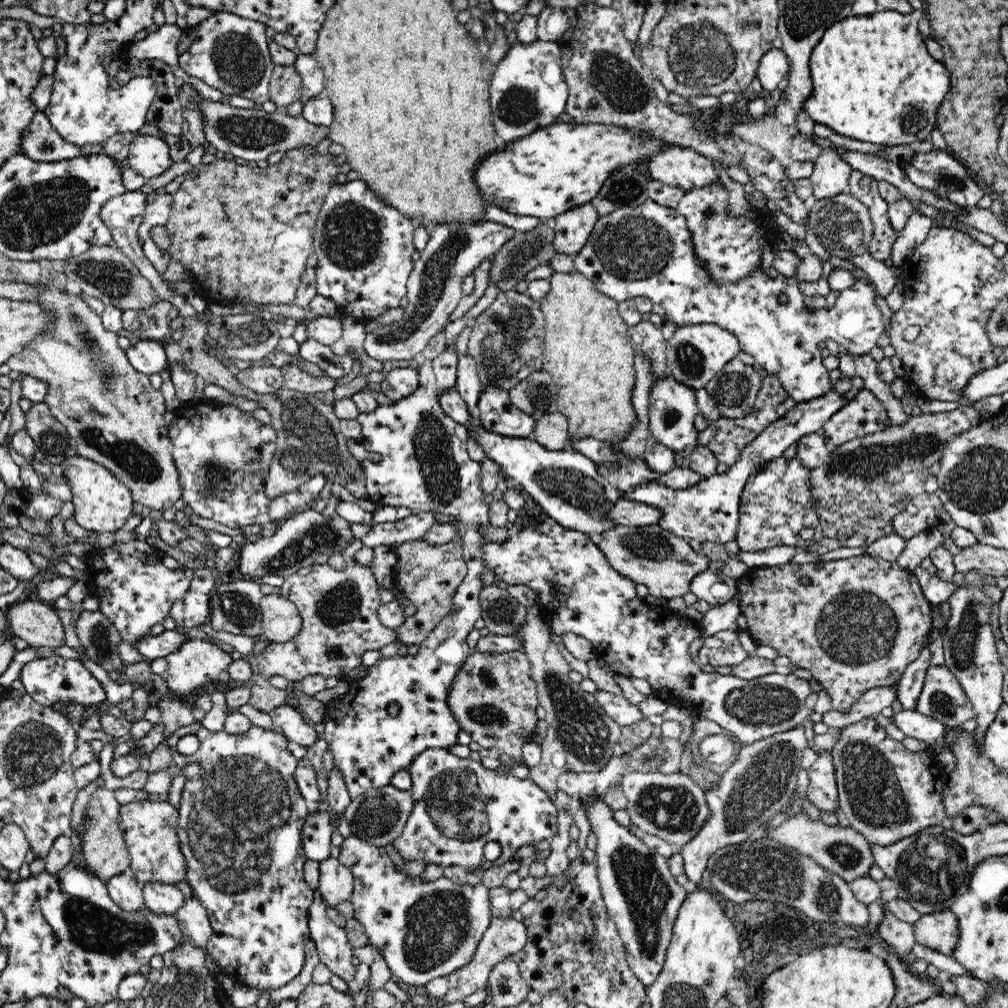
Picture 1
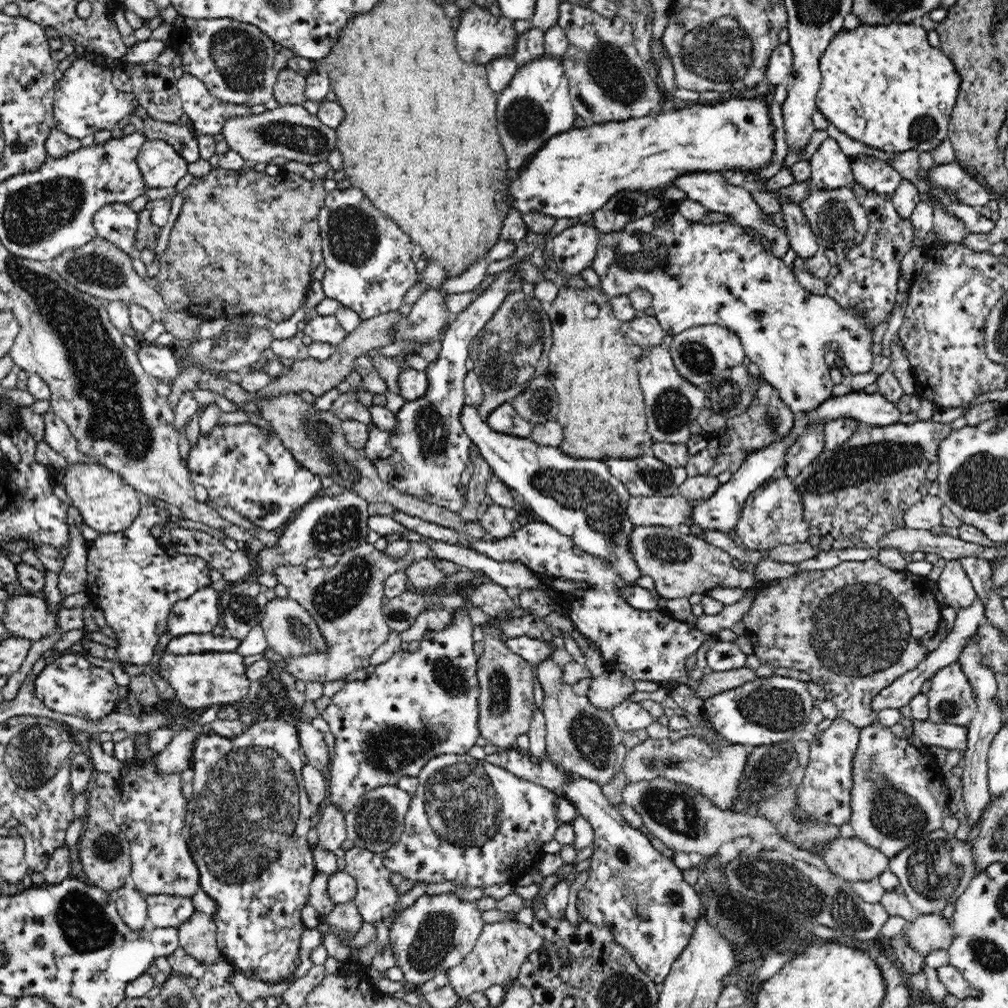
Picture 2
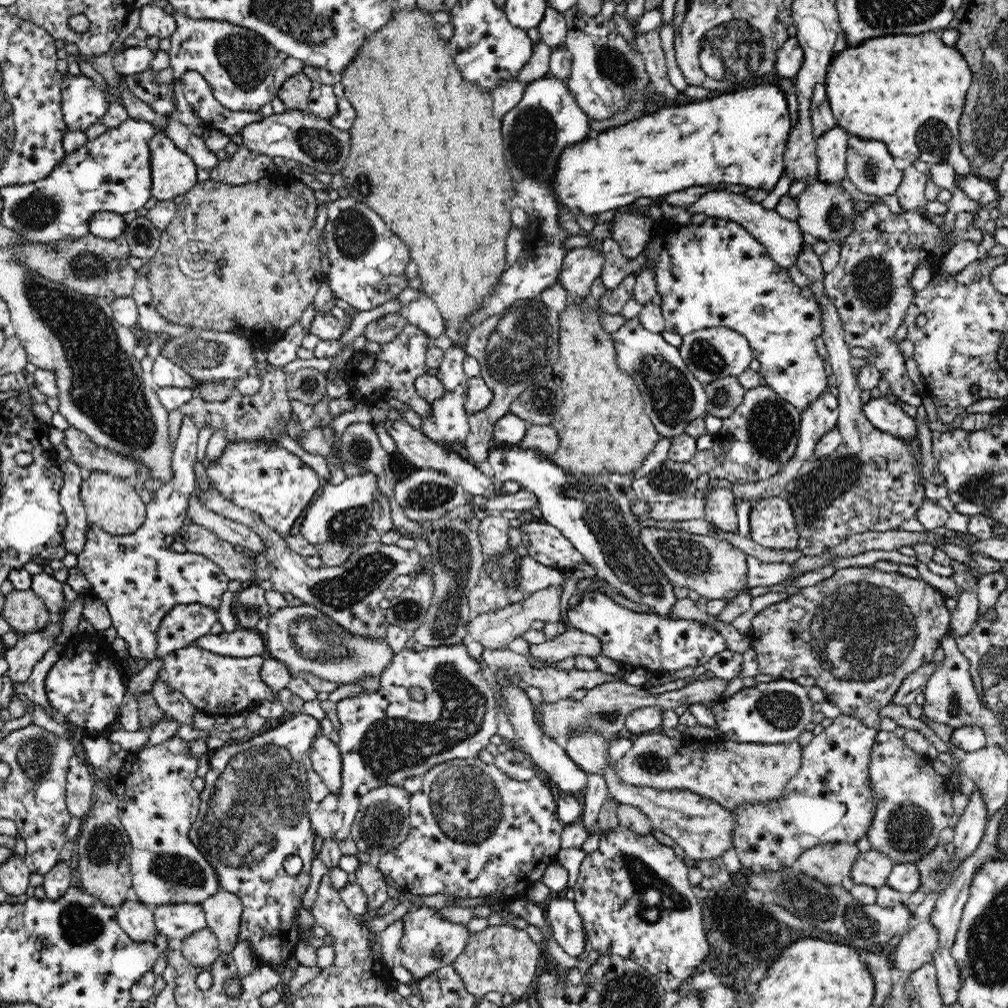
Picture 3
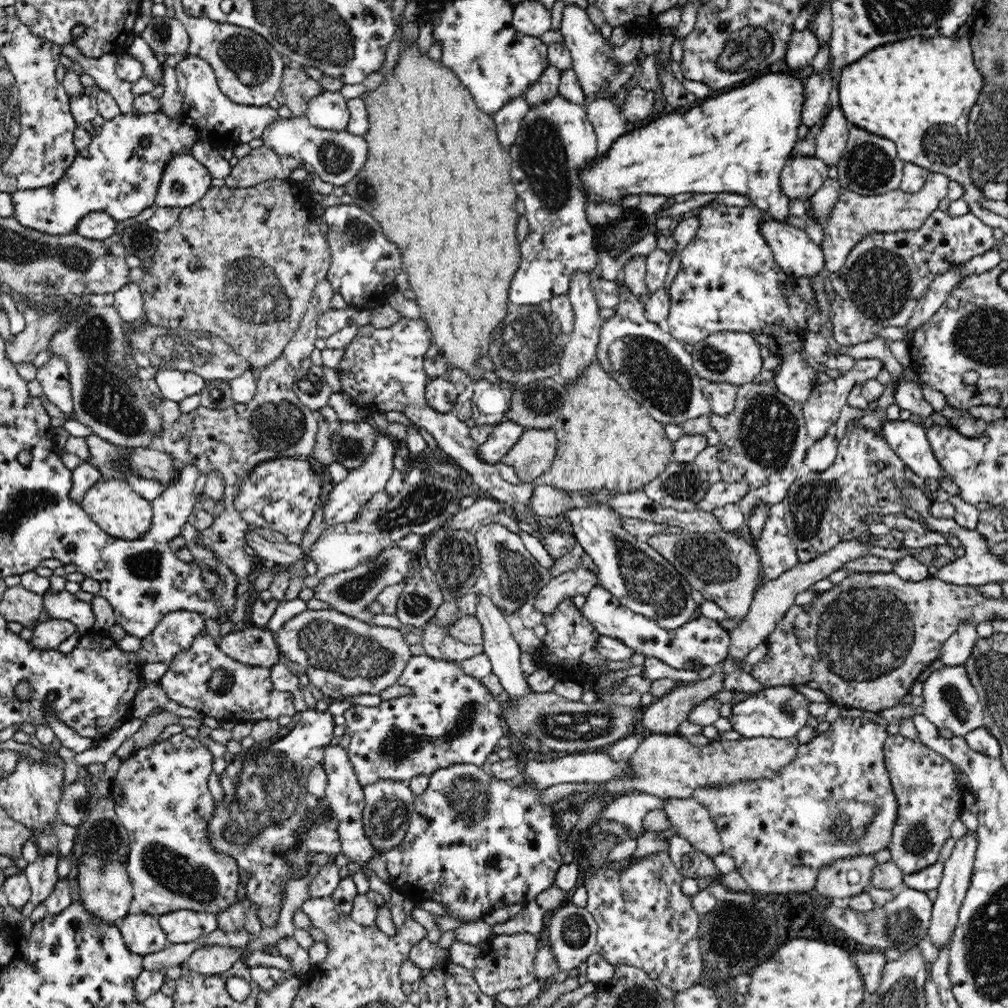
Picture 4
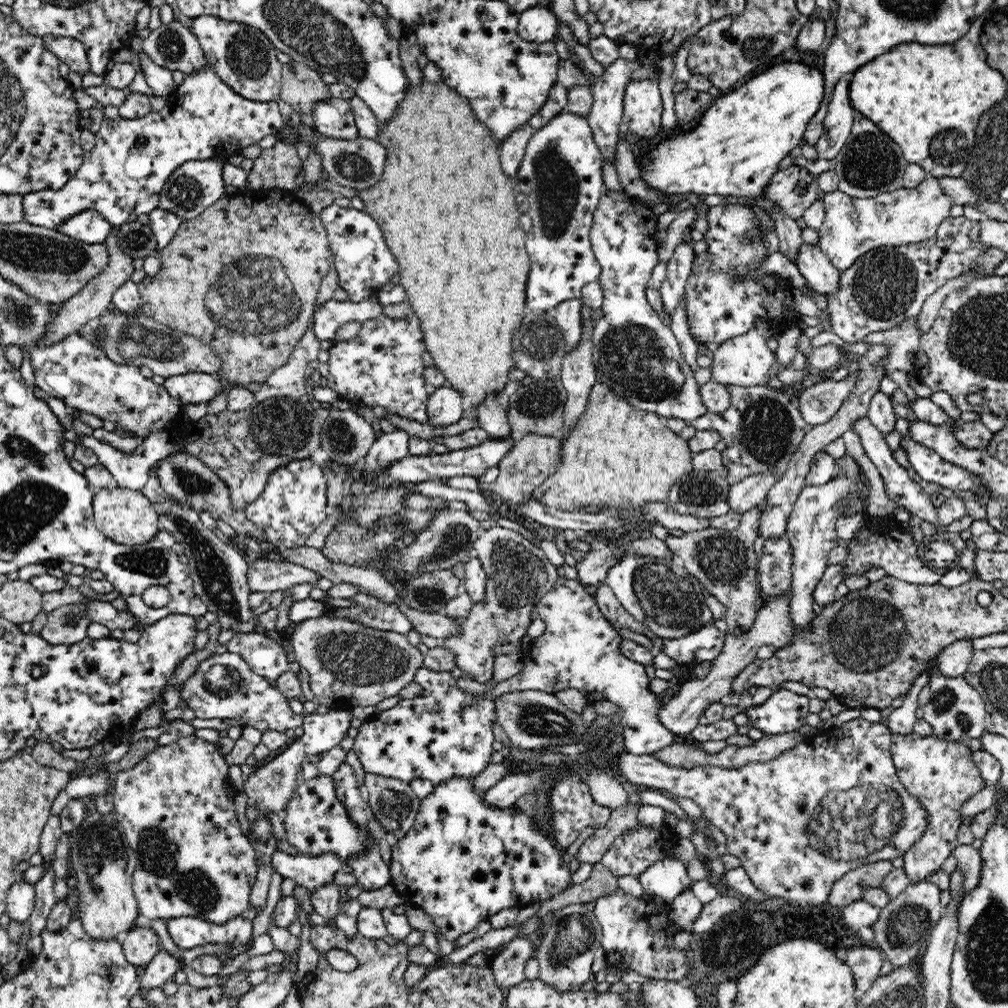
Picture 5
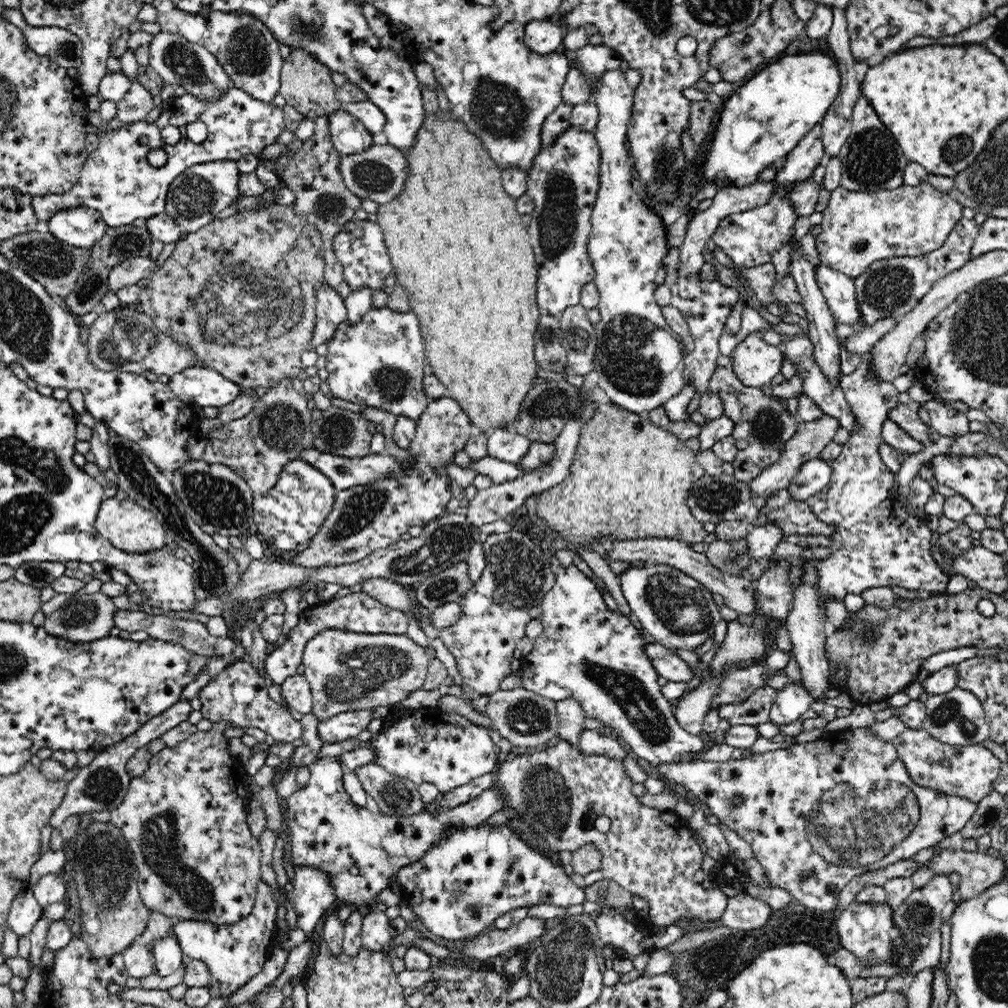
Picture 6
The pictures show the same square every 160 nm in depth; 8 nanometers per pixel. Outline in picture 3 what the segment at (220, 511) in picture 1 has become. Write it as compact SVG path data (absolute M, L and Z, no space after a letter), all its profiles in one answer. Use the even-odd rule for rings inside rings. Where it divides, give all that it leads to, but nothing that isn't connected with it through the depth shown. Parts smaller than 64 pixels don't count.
M230 441L223 454L209 466L206 466L206 484L214 487L222 498L233 502L240 508L255 512L272 530L286 538L302 514L315 499L323 485L318 472L308 467L296 454L289 452L283 446L266 441Z

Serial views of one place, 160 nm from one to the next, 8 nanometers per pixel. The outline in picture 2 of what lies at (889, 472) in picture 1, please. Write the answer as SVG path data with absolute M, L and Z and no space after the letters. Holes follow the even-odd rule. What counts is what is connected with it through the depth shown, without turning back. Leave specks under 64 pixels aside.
M915 421L912 424L904 424L901 422L894 423L891 425L886 425L883 427L871 427L870 425L860 424L854 434L848 438L846 442L843 442L836 449L828 450L824 448L824 452L820 454L818 459L814 460L813 463L808 464L802 469L802 472L792 479L796 483L796 489L800 491L800 497L802 497L802 510L804 515L804 521L808 523L810 527L810 536L808 544L819 548L822 552L828 552L830 550L841 550L844 548L876 548L877 545L886 537L888 532L898 530L906 527L904 524L903 514L906 509L909 509L915 502L918 502L922 497L928 494L928 487L930 481L926 477L926 469L933 462L938 460L938 446L940 442L948 437L948 434L952 432L953 429L950 423L940 423L934 421Z

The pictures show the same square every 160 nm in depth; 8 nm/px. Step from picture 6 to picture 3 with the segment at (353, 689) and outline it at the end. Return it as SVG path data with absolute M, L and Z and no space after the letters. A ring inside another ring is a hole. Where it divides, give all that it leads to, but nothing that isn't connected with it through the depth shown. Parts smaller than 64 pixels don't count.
M309 605L286 606L286 608L276 610L274 614L268 616L267 631L263 635L267 655L285 663L290 675L297 677L299 672L307 670L312 675L316 675L326 681L334 682L339 686L356 684L356 682L369 677L380 678L382 671L392 662L393 656L395 655L392 653L385 638L372 640L367 636L354 636L352 633L346 633L332 619L328 619L326 614Z

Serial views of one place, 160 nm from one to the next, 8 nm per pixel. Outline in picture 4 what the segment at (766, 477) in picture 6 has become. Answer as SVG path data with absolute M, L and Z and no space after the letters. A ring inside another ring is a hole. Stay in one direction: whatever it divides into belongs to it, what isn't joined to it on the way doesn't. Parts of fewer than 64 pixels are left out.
M719 481L710 483L705 495L696 503L698 511L712 512L715 508L725 504L738 503L746 498L749 493L748 485L745 482L725 483Z

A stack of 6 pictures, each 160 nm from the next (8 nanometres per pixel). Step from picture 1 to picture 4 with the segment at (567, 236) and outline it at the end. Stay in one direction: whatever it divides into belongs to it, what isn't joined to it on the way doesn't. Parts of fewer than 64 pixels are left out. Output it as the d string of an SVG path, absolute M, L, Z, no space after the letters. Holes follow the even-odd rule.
M574 271L569 284L567 295L573 306L575 321L571 332L572 340L565 346L563 359L560 363L559 373L564 379L563 386L575 381L584 369L591 366L593 358L597 355L601 327L604 325L605 320L600 317L600 308L594 298L592 285L590 285L591 278L590 273L586 273L586 271Z

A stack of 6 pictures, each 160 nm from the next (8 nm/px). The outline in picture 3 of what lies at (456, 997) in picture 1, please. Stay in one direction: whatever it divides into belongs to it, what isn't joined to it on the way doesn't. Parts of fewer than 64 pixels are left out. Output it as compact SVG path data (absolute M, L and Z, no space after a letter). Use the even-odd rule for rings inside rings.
M512 925L490 926L468 938L464 952L451 964L460 975L464 988L482 998L488 992L508 993L517 1001L527 997L533 988L540 966L540 950L526 929Z

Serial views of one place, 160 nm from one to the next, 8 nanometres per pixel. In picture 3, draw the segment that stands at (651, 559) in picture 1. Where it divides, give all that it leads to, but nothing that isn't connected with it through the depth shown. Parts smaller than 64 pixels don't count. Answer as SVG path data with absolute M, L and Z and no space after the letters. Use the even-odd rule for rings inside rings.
M642 527L639 535L652 559L658 562L662 573L670 579L674 587L696 591L708 601L726 600L727 604L747 588L747 555L726 540L684 530L677 532L676 528L666 530L662 527Z

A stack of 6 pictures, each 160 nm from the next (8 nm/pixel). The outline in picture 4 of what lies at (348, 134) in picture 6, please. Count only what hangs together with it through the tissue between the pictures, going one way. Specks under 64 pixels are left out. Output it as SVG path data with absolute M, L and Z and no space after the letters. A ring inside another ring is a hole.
M325 91L308 102L305 116L311 126L322 130L346 131L350 111L340 92Z

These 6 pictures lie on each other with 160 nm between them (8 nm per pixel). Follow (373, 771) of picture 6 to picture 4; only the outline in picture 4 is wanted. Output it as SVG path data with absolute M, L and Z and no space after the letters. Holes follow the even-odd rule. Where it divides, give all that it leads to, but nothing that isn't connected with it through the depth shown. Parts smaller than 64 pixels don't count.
M378 780L363 787L365 805L362 811L362 825L365 837L378 853L395 851L408 833L410 814L414 810L416 795L410 790L408 782L394 780Z

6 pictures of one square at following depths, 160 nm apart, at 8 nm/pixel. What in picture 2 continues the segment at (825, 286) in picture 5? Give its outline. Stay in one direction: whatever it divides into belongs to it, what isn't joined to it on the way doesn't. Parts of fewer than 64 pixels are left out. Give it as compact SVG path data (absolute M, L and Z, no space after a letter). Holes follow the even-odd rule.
M694 171L693 173L686 172L676 177L669 186L680 188L686 193L687 198L698 202L707 211L722 213L729 216L733 224L738 224L742 228L751 228L763 234L767 240L767 248L771 250L772 254L778 258L783 258L788 248L791 247L789 237L786 236L786 227L778 228L773 225L770 216L764 215L762 209L758 207L756 201L752 199L750 192L746 192L741 186L734 186L729 184L724 175L720 171Z

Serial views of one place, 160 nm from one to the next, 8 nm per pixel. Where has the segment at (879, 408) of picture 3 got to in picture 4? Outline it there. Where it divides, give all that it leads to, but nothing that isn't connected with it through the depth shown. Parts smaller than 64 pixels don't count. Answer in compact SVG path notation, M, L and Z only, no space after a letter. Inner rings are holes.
M888 420L881 425L881 432L896 454L921 479L946 477L929 445L926 429L908 420Z

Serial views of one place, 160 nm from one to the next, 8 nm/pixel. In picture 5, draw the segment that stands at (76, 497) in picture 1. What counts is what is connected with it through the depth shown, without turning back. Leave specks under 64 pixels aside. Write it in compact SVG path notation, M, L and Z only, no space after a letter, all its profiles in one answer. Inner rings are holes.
M116 485L100 489L93 496L92 508L98 530L113 542L122 543L124 546L140 546L142 543L150 542L160 530L159 516L154 509L154 503L139 490Z

